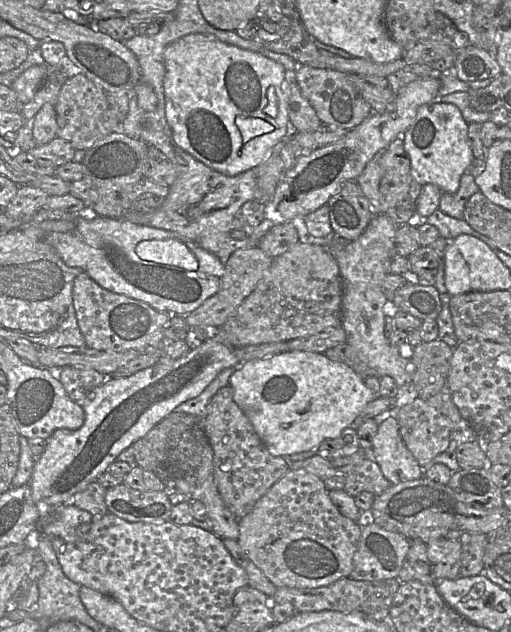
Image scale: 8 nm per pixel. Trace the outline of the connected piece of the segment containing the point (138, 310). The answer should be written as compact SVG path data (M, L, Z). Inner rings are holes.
M85 272L75 278L72 295L78 326L85 340L86 347L119 353L128 350L145 350L159 347L163 344L165 324L169 321L171 314L158 311L140 300L106 290Z

